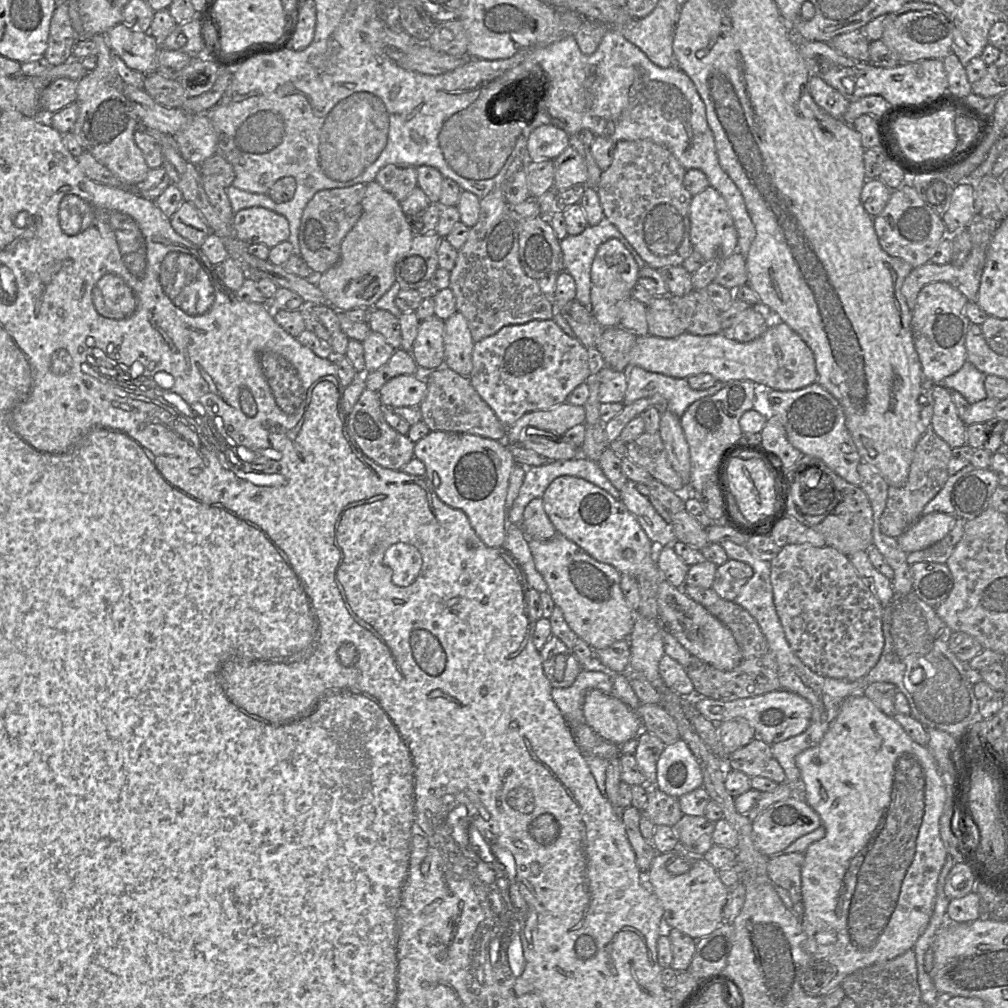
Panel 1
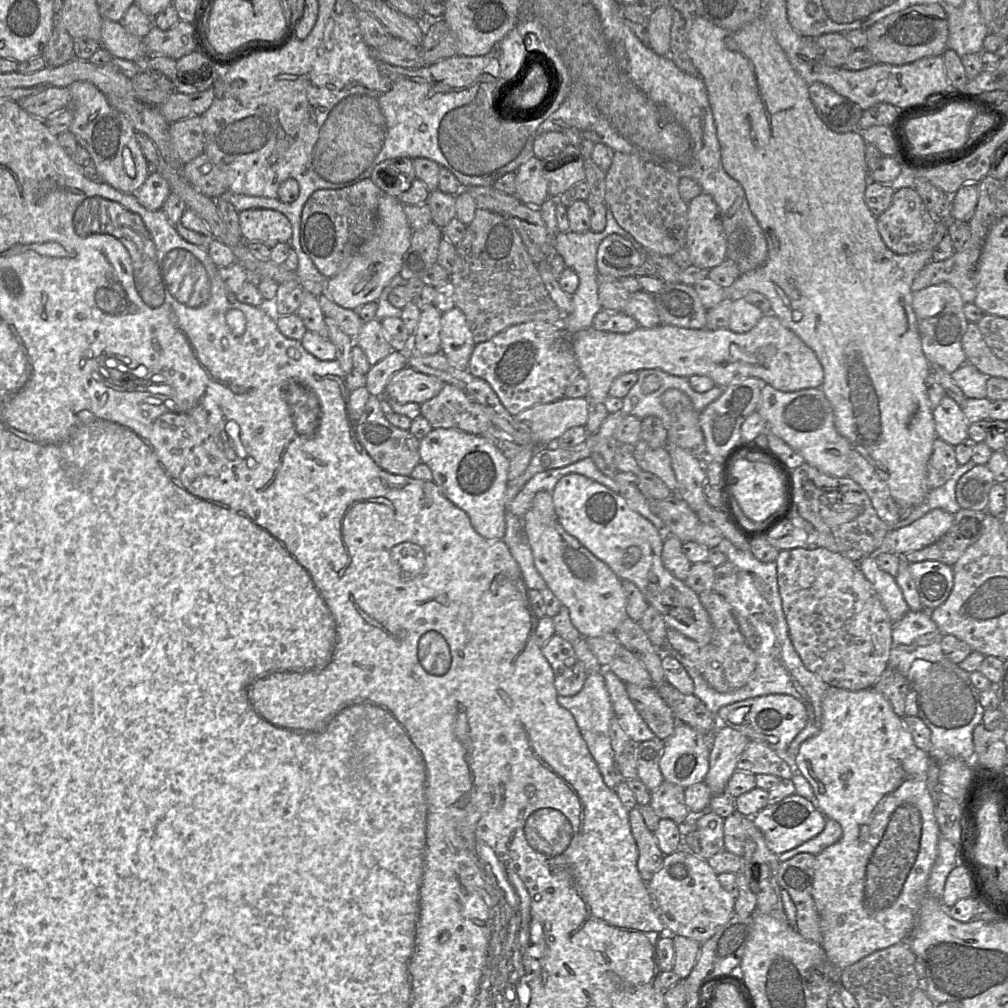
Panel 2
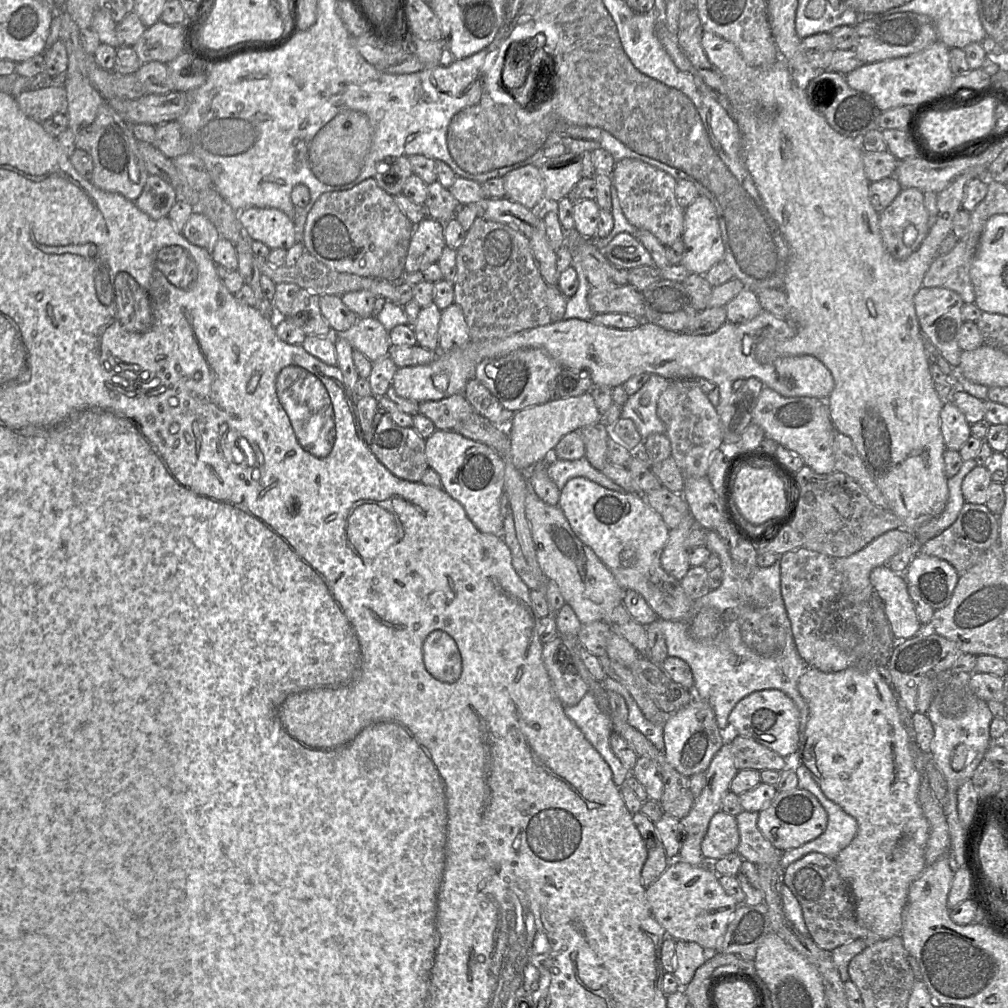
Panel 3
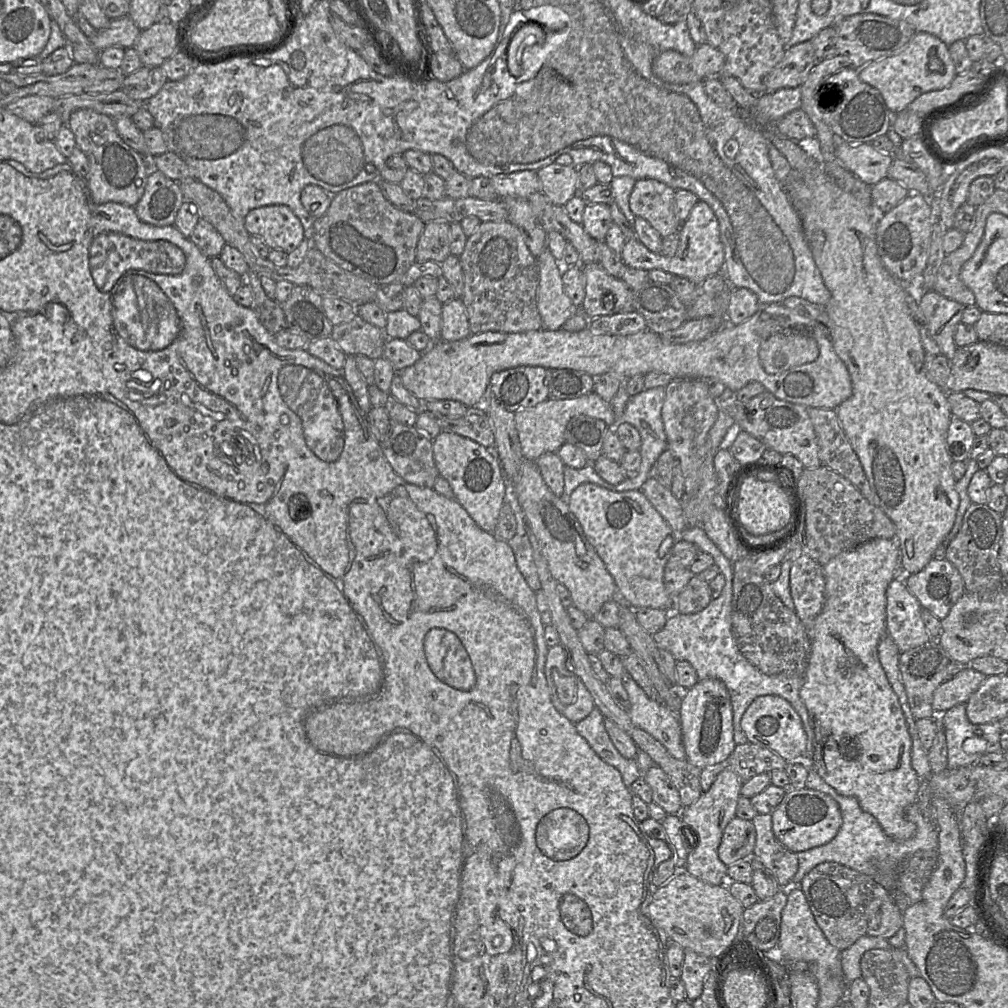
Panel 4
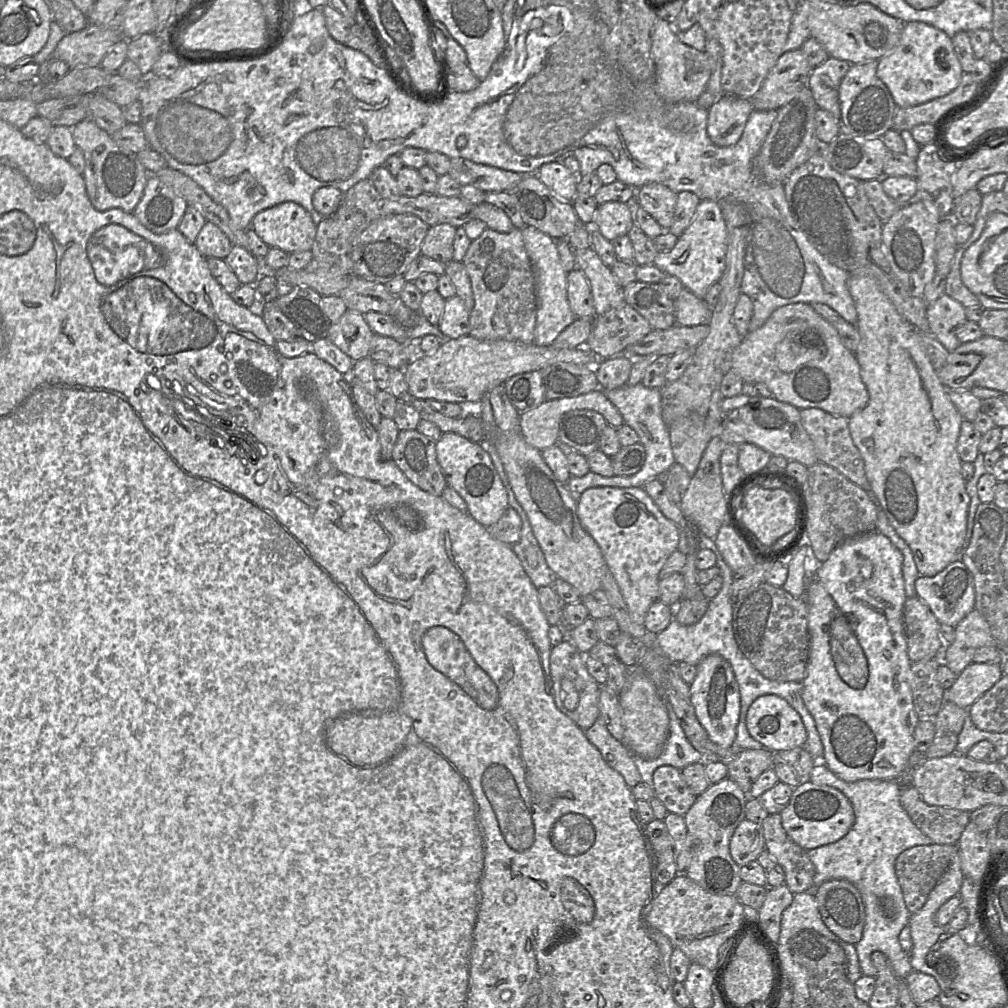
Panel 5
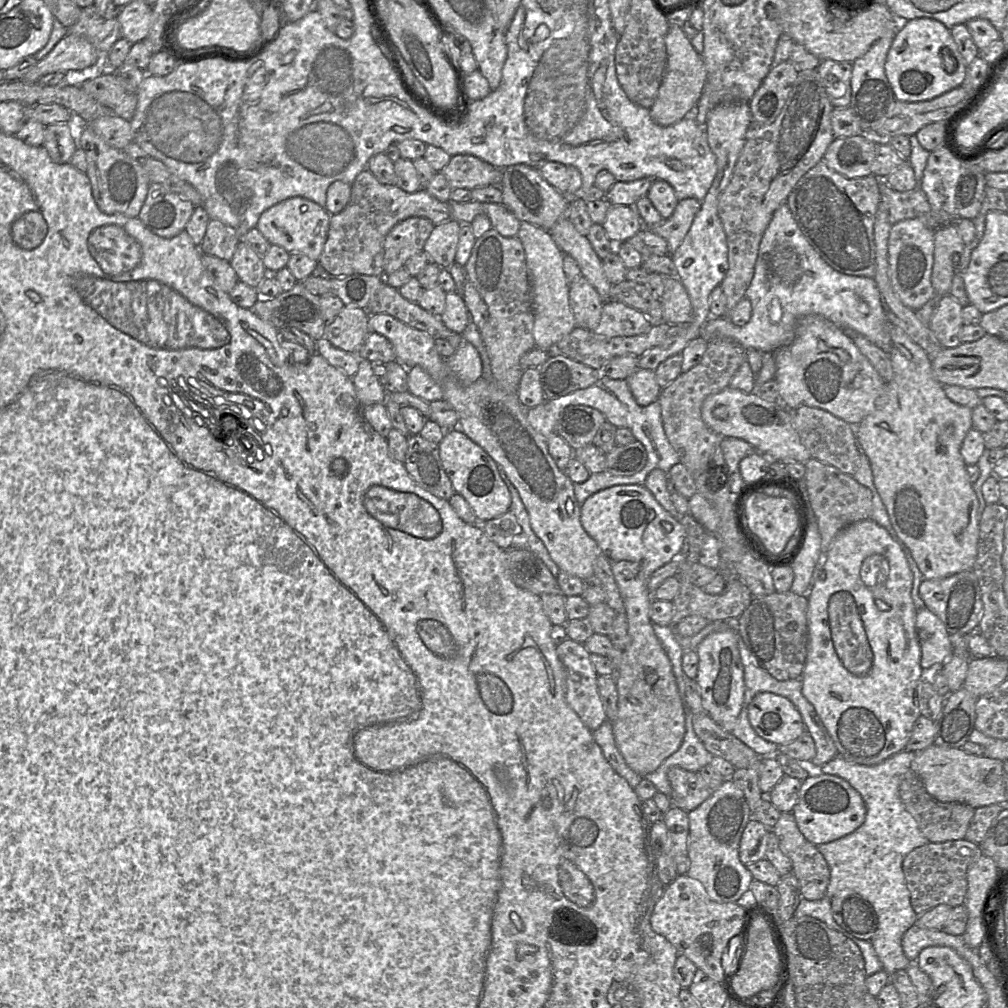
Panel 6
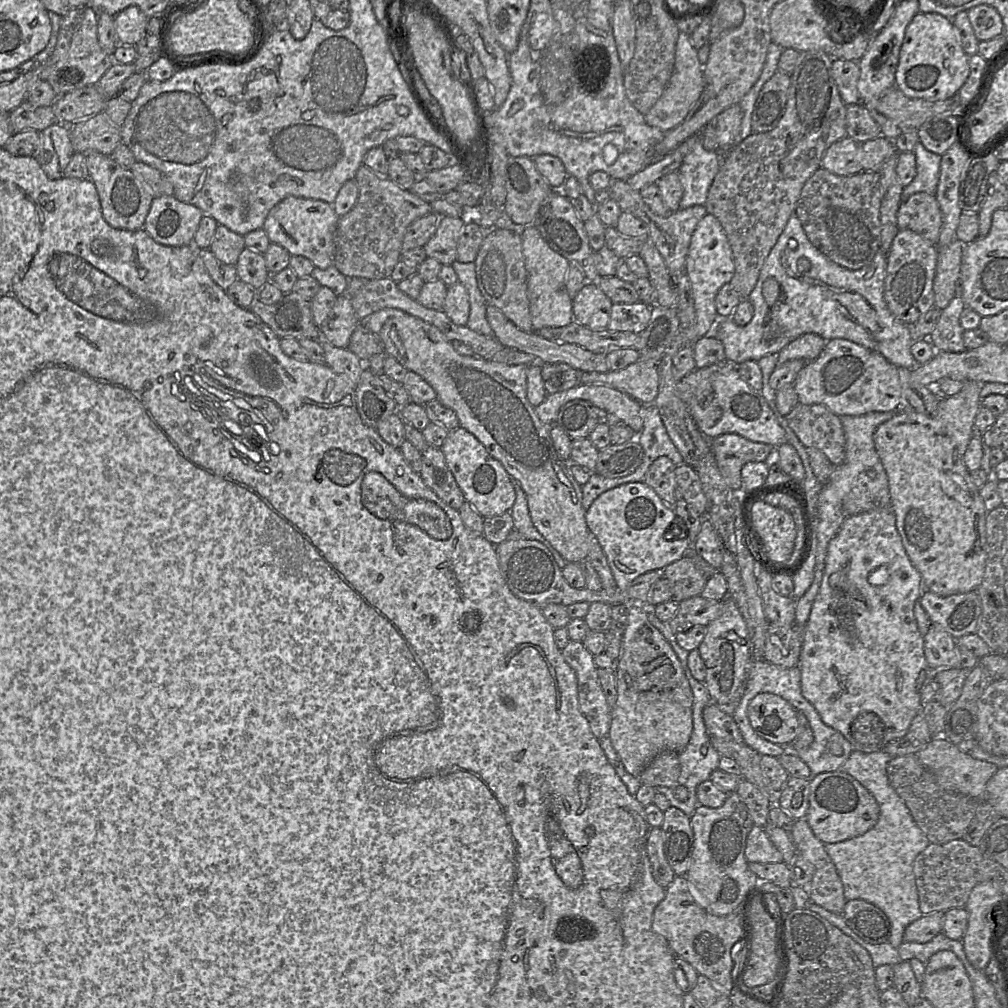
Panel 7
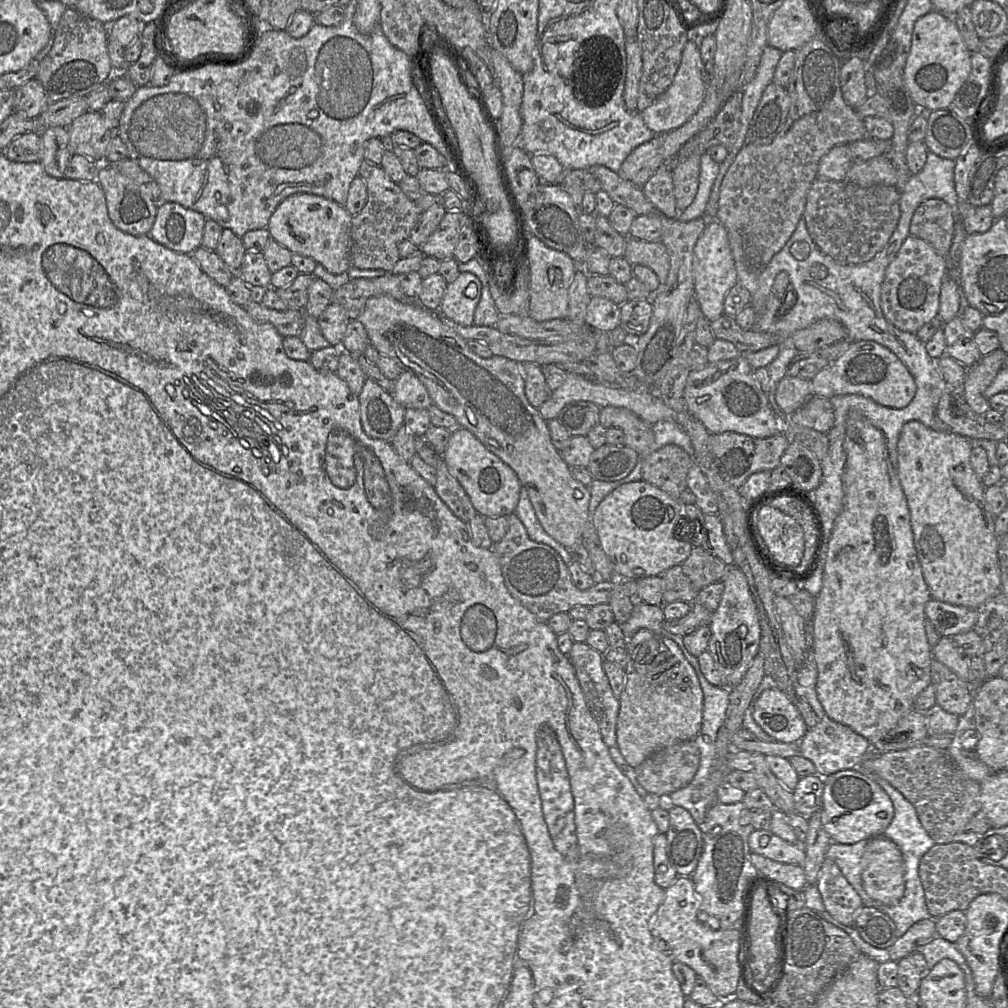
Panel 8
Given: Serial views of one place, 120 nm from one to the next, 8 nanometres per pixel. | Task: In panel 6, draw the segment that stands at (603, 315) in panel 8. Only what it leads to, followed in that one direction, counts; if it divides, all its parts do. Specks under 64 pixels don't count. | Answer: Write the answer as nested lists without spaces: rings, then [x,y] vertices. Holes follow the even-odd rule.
[[[584,276],[569,285],[569,303],[576,325],[594,331],[600,322],[605,301]]]

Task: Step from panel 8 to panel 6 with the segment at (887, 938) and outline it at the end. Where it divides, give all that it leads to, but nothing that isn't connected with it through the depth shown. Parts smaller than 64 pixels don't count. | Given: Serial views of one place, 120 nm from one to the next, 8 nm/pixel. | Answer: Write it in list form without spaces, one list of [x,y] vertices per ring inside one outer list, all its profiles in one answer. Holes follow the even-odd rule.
[[[845,889],[830,898],[835,922],[854,937],[871,941],[878,918],[871,904],[853,890]]]

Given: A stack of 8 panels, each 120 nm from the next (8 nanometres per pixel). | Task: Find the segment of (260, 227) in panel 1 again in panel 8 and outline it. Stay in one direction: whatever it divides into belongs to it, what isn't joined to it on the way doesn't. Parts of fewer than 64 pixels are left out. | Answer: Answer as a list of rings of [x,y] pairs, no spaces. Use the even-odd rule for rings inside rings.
[[[297,193],[287,197],[272,214],[267,230],[292,254],[314,259],[332,274],[348,272],[351,266],[351,226],[353,216],[345,207],[322,196]]]

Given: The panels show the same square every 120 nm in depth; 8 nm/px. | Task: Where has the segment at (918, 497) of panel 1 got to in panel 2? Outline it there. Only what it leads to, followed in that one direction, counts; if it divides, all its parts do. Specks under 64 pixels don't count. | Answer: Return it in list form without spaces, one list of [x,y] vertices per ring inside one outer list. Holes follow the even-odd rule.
[[[937,437],[927,465],[926,479],[929,489],[933,490],[945,484],[958,466],[954,447]]]

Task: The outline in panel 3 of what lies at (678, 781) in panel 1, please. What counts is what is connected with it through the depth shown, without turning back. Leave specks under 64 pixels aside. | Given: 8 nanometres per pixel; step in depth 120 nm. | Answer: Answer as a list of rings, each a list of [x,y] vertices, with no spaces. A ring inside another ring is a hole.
[[[694,698],[687,706],[676,713],[667,716],[664,723],[664,754],[667,761],[682,775],[691,777],[693,774],[705,773],[718,750],[723,746],[729,735],[719,729],[714,710],[700,698]]]

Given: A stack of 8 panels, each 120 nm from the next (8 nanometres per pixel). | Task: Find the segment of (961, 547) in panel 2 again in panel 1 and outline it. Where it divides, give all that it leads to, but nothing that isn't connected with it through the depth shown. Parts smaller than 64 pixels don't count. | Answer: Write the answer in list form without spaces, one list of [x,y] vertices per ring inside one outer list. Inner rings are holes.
[[[956,517],[953,527],[945,537],[926,548],[908,553],[907,563],[909,565],[916,562],[946,563],[963,536],[966,521]]]

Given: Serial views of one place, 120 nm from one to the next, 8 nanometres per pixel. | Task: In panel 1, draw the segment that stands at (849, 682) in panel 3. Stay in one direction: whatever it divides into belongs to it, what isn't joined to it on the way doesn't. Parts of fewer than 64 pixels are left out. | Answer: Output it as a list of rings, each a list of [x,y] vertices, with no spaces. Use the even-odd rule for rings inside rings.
[[[857,694],[854,696],[851,696],[843,701],[843,703],[840,706],[838,715],[836,718],[831,722],[829,725],[828,730],[824,734],[821,741],[815,745],[814,747],[808,748],[804,751],[802,751],[798,756],[796,757],[796,764],[800,771],[800,777],[801,781],[803,782],[803,799],[807,802],[807,804],[818,814],[820,820],[821,820],[821,826],[825,828],[825,836],[812,843],[807,850],[804,852],[804,862],[801,867],[801,891],[802,891],[802,902],[804,907],[804,915],[801,920],[802,928],[806,934],[806,942],[805,942],[805,950],[807,953],[814,956],[814,961],[821,963],[821,969],[823,970],[823,980],[825,980],[824,987],[820,989],[819,991],[816,991],[814,988],[808,987],[804,985],[804,980],[800,980],[801,985],[803,986],[803,989],[805,993],[808,996],[825,996],[830,991],[835,989],[838,986],[841,986],[843,980],[850,974],[854,973],[857,970],[860,970],[862,968],[879,964],[882,962],[886,962],[892,959],[895,959],[896,957],[906,953],[908,950],[913,949],[916,941],[921,936],[921,934],[926,930],[928,923],[930,922],[930,918],[932,915],[932,910],[934,907],[934,900],[935,900],[935,894],[936,894],[936,885],[938,881],[938,877],[940,874],[940,871],[946,861],[947,852],[943,845],[943,842],[940,837],[939,833],[939,819],[943,812],[944,805],[946,802],[946,786],[942,780],[940,771],[929,752],[927,746],[922,746],[916,743],[911,739],[911,737],[903,730],[903,728],[894,720],[893,717],[887,716],[884,714],[869,698],[867,698],[863,694]]]

